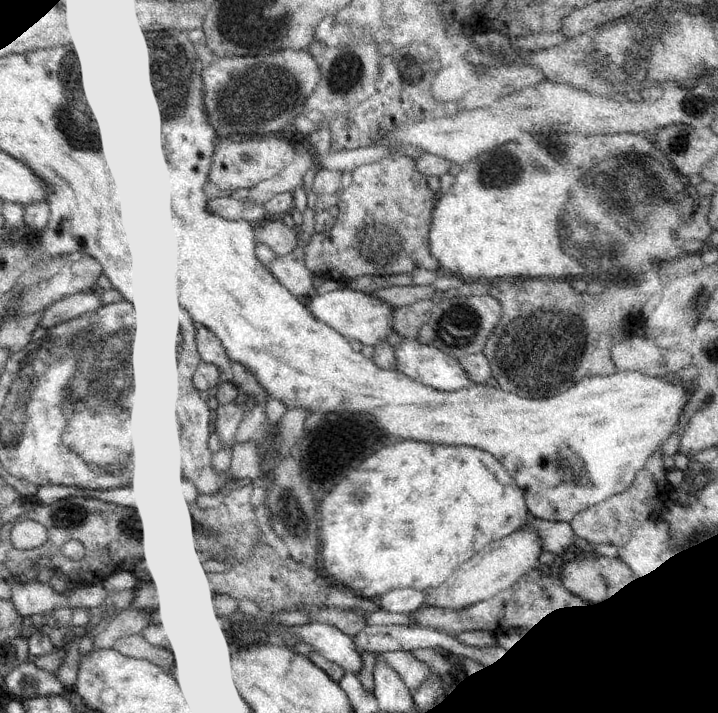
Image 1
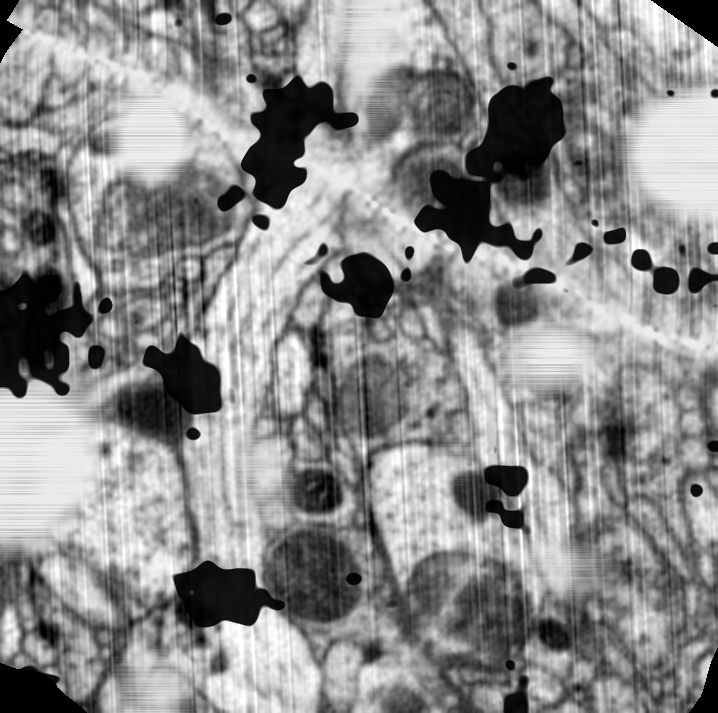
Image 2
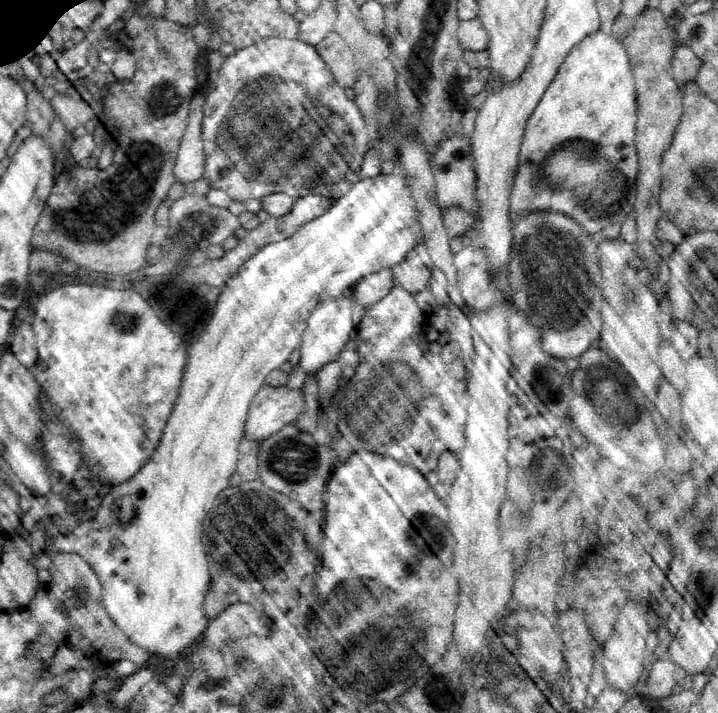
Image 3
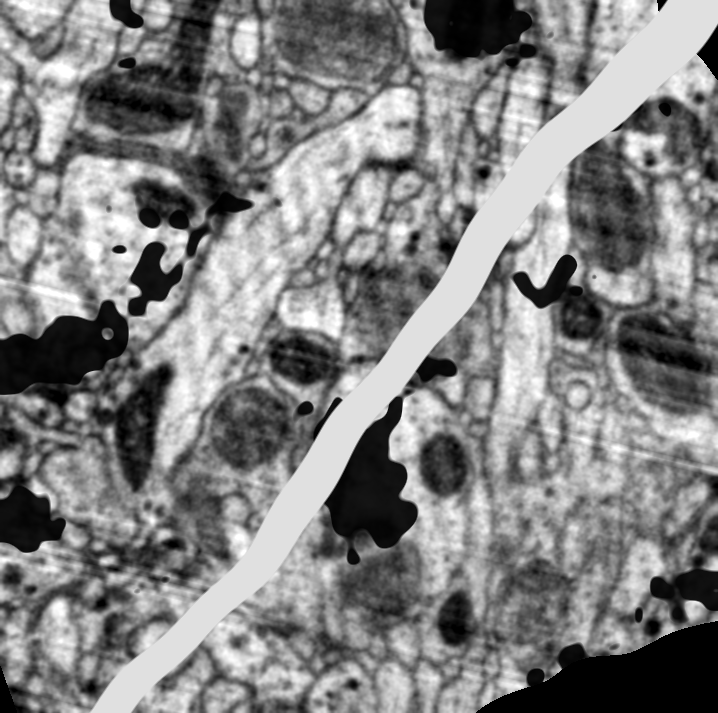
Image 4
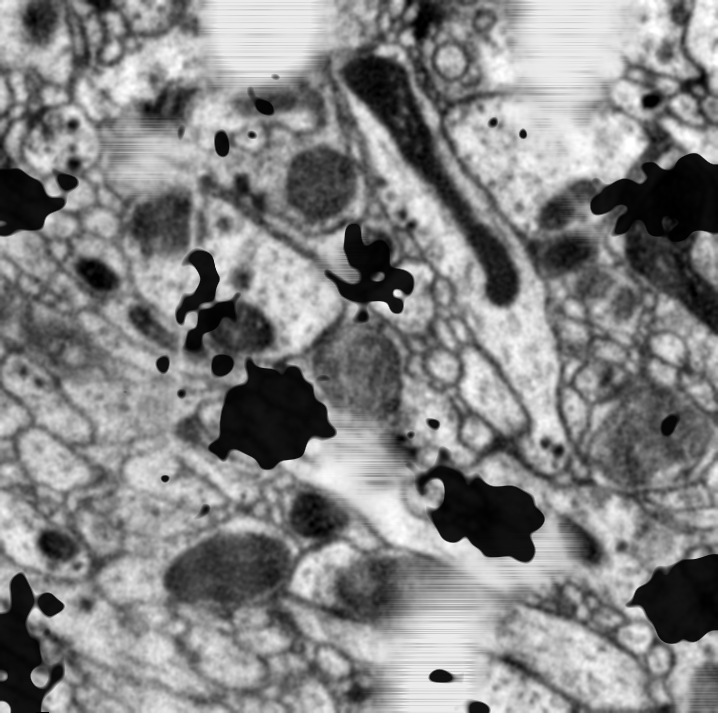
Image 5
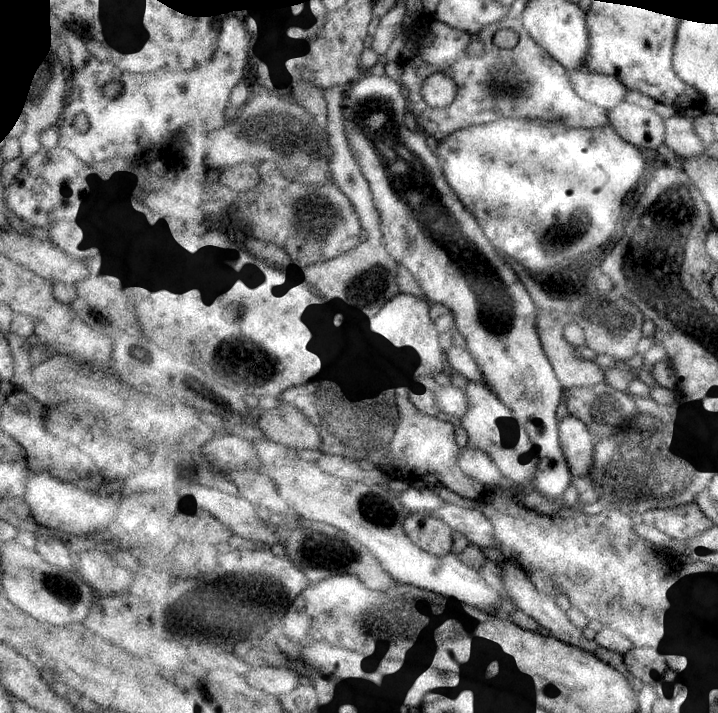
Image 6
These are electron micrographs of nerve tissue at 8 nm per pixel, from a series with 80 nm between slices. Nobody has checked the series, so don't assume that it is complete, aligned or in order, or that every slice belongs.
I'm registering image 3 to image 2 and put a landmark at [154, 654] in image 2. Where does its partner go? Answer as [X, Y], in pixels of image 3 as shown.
[72, 531]

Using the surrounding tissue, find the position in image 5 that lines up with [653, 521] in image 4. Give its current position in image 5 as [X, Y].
[94, 493]

